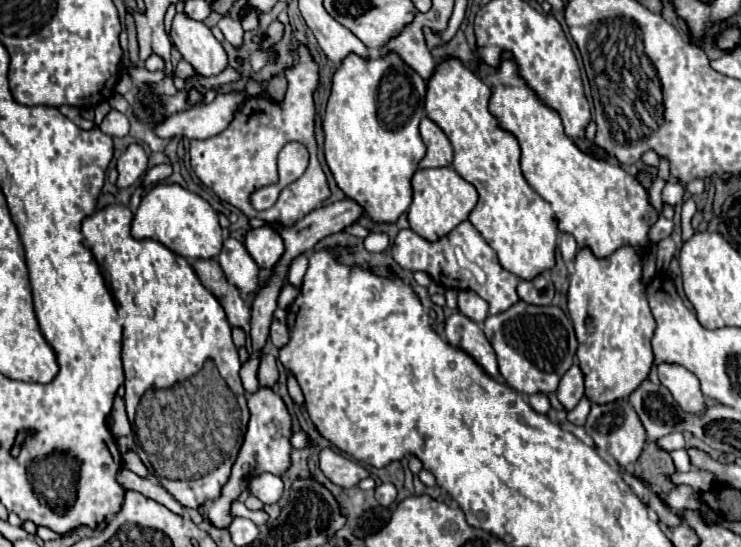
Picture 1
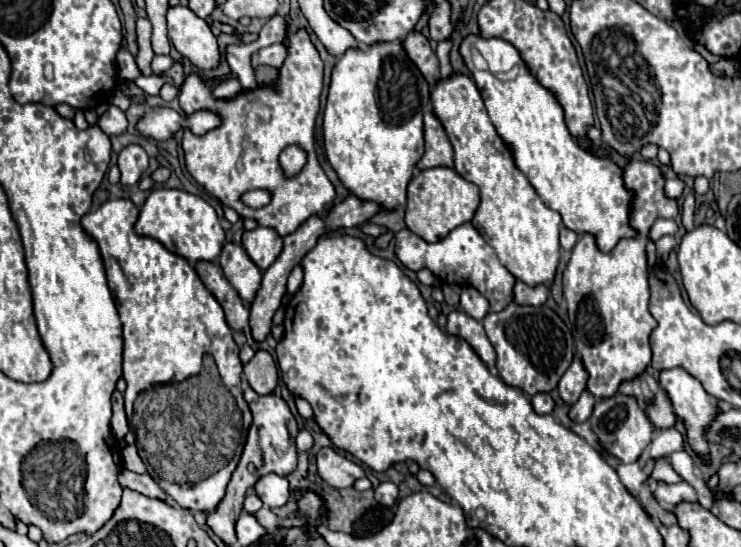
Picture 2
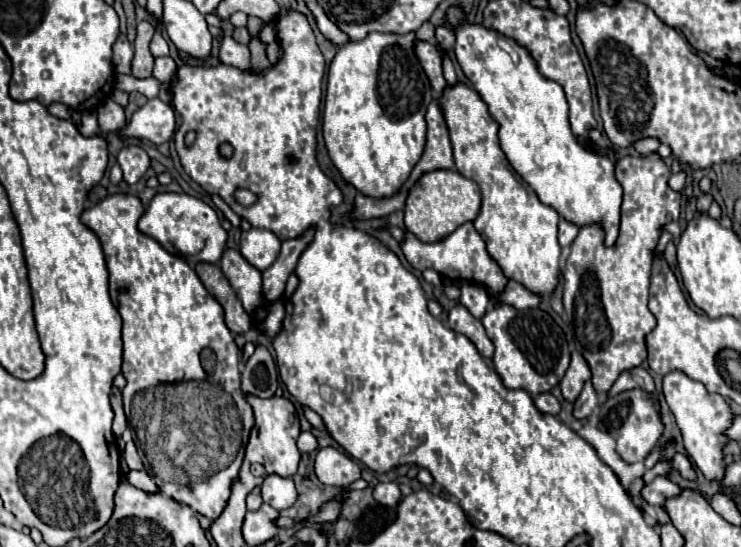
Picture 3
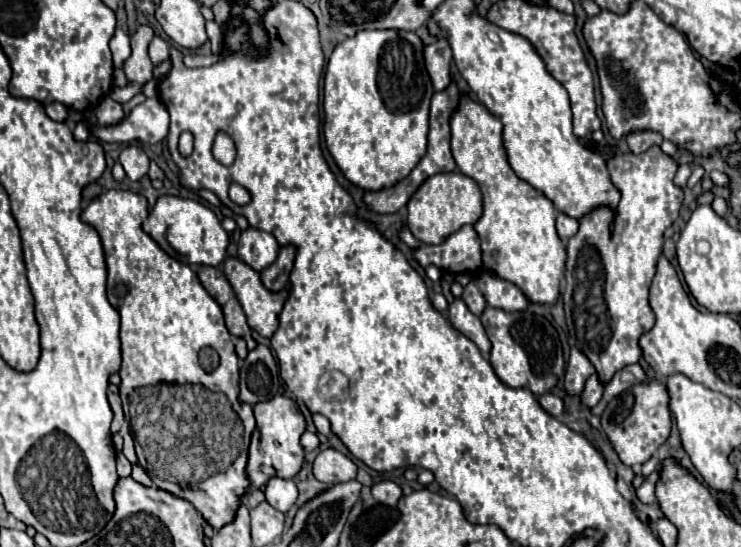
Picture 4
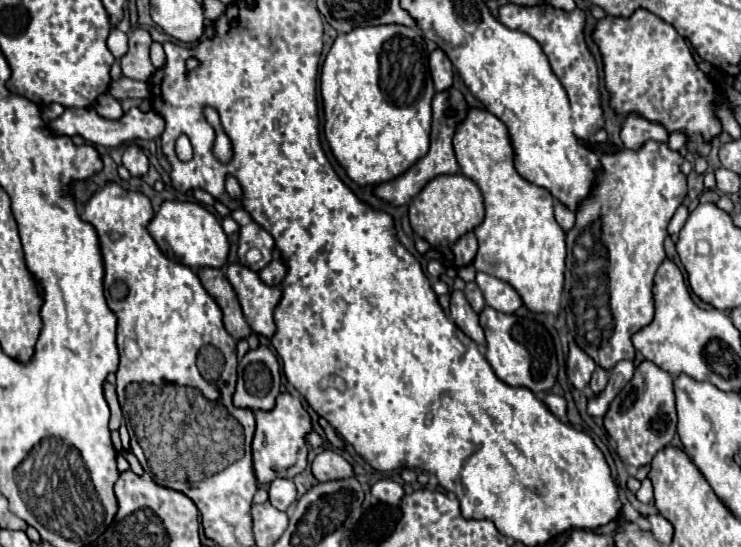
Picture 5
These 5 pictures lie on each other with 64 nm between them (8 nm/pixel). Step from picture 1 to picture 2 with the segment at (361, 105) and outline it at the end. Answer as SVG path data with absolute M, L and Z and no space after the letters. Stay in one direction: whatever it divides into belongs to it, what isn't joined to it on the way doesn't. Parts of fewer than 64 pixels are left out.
M402 38L398 40L392 40L392 42L376 42L376 46L358 46L358 48L352 48L352 50L346 50L334 64L332 68L332 78L330 78L330 88L328 88L328 102L326 102L326 108L324 108L324 148L326 148L326 156L328 156L328 162L332 164L332 168L336 170L338 178L342 180L342 184L354 192L358 198L362 200L374 200L378 204L382 204L382 208L386 210L392 210L396 208L398 204L406 204L406 188L408 188L408 182L414 174L414 166L416 162L422 158L424 154L424 124L422 124L422 116L424 112L430 108L430 86L428 82L424 80L424 76L420 74L420 70L416 68L416 64L408 58L406 50L402 48Z

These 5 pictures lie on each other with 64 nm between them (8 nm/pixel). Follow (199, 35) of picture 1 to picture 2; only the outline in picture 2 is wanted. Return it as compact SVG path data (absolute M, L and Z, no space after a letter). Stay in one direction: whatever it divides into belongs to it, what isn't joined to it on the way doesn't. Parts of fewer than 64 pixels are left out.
M170 6L168 14L168 38L174 48L188 58L200 70L212 70L220 62L216 36L210 32L206 20L198 18L188 6Z

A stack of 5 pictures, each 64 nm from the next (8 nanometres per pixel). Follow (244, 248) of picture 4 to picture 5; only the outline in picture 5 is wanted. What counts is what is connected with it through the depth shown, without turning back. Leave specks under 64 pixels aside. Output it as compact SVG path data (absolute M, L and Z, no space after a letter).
M236 208L232 214L230 214L236 222L238 222L240 244L244 246L256 246L260 252L262 252L262 260L258 264L252 264L250 268L252 270L260 270L264 268L270 260L272 260L272 252L274 252L274 238L262 228L262 226L256 226L256 222L252 222L250 214L242 208Z

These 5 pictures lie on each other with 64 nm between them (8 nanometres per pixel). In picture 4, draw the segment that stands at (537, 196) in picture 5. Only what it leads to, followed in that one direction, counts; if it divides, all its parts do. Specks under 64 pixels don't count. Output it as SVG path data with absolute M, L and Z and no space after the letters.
M462 96L458 110L452 116L452 154L458 164L458 170L472 178L484 196L484 214L474 224L474 230L480 236L480 248L482 248L482 268L496 274L502 280L508 280L516 284L524 296L532 304L556 304L560 296L560 282L564 276L564 262L566 262L566 244L556 232L556 208L554 204L534 186L530 186L526 180L518 178L512 166L508 164L506 148L502 142L502 122L490 114L480 102L470 100L468 96Z

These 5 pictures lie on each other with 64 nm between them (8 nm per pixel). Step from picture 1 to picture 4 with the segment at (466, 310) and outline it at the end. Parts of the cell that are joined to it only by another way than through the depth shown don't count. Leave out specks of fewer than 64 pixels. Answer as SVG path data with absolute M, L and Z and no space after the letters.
M468 282L468 284L464 286L462 300L466 302L466 306L468 306L468 308L472 310L472 314L476 314L476 316L480 316L480 314L482 314L482 310L486 308L486 300L484 300L482 292L478 290L476 282Z

